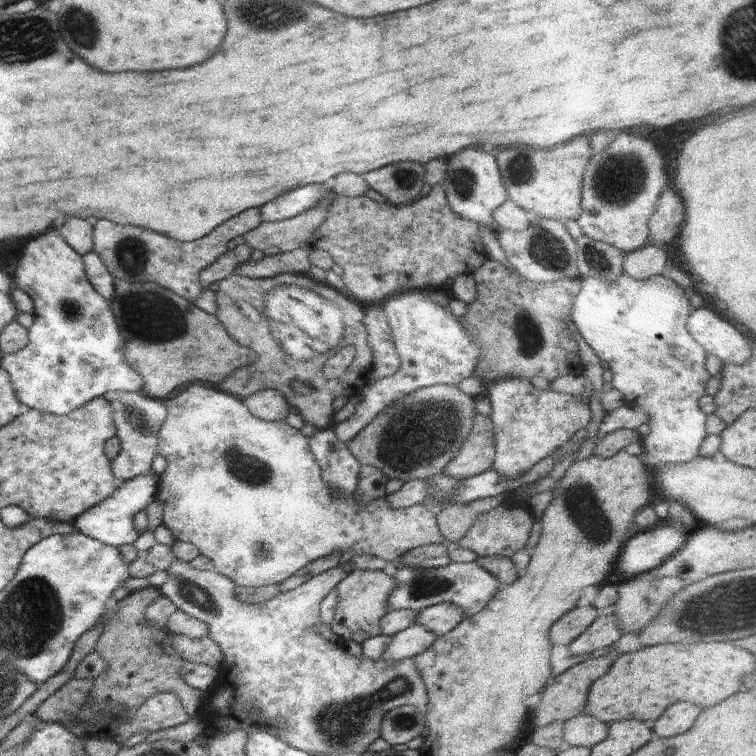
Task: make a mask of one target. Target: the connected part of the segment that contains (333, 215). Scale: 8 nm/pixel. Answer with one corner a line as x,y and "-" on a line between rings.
442,183
435,184
428,195
402,206
373,201
365,195
356,198
337,196
331,204
329,217
315,230
309,242
309,247
317,245
327,247
333,261
344,269
342,282
360,302
374,302
376,298
386,298
386,294
398,294
404,290
440,288
462,272
474,272
486,258
490,258
480,239
480,227
458,218
450,210

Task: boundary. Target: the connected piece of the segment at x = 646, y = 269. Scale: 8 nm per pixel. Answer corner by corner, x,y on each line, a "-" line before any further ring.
648,242
638,250
625,253
622,266
623,272
630,272
635,279
647,279
664,272
666,266
666,252
658,246
658,242

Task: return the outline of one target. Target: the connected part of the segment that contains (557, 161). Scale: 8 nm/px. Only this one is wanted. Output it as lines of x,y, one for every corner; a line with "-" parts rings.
586,136
572,138
552,150
534,150
528,146
504,148
496,154
500,176
508,199
521,209
532,211
538,216
565,222
576,219
580,212
580,186
584,166
592,156
592,148

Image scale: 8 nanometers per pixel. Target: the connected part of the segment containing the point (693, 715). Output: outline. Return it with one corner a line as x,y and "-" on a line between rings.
676,702
674,706
670,706
654,724
654,732
656,736
660,738
666,738
666,736
676,736
676,734
682,734
686,732
694,720
698,718
700,714
700,708
690,704
690,702

